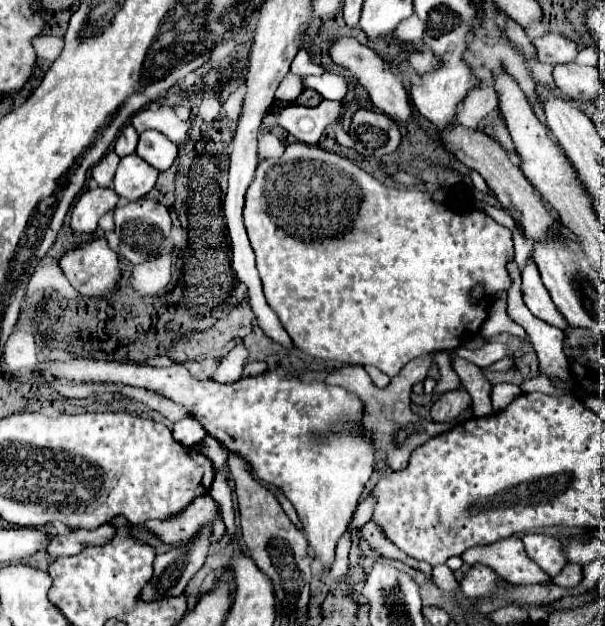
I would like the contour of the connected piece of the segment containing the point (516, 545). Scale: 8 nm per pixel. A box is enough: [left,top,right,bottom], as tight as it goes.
[462,537,550,585]

